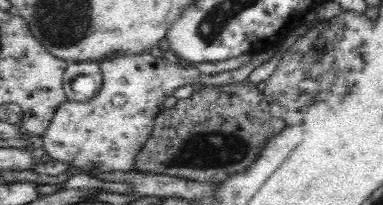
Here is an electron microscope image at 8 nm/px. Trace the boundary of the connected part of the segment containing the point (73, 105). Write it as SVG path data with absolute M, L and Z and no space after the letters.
M274 46L266 47L251 54L251 59L239 68L224 71L215 75L201 73L194 66L180 66L166 58L156 59L150 54L142 55L114 55L109 59L99 62L103 76L103 85L94 98L88 102L66 101L61 104L54 113L51 123L41 136L44 153L55 162L64 162L67 165L68 177L75 175L89 175L100 178L106 174L122 172L128 174L136 170L136 157L150 138L155 118L160 113L164 100L172 96L172 92L179 86L186 84L202 84L203 86L226 86L239 83L247 79L250 72L257 66L268 61L275 54Z

